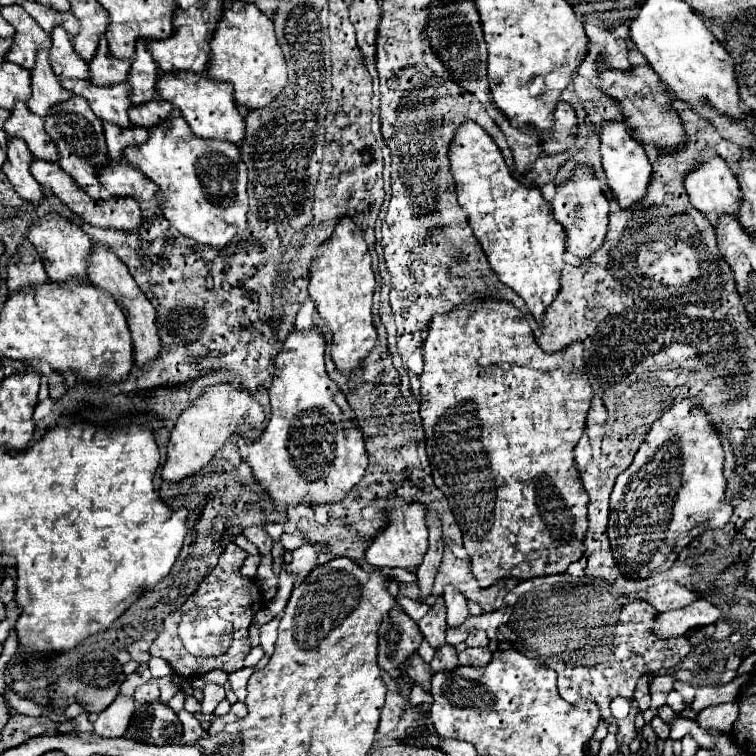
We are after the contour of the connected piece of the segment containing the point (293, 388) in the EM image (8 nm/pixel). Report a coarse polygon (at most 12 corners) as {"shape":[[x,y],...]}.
{"shape":[[289,333],[271,419],[239,445],[279,511],[339,503],[367,469],[325,339]]}

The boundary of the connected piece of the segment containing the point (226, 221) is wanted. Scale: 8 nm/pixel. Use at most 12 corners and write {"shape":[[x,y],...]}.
{"shape":[[183,117],[127,147],[163,217],[223,249],[247,223],[239,147]]}

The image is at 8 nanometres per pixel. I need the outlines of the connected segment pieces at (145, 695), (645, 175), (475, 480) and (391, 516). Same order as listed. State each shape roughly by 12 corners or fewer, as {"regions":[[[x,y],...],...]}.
{"regions":[[[155,683],[135,689],[133,697],[139,703],[155,703],[159,687]],[[625,119],[599,129],[603,171],[621,207],[651,177],[643,145]],[[435,315],[421,407],[481,587],[583,555],[583,343]],[[373,499],[383,527],[365,551],[379,567],[417,567],[427,549],[425,505]]]}

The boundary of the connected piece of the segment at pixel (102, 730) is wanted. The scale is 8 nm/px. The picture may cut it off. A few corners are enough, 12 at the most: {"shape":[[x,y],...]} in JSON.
{"shape":[[119,693],[93,723],[99,737],[123,737],[133,697]]}

